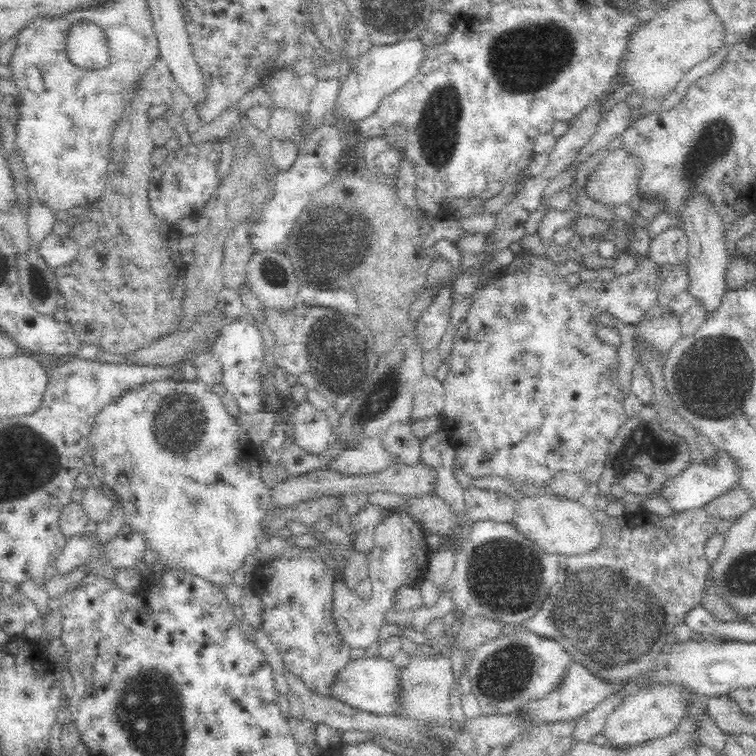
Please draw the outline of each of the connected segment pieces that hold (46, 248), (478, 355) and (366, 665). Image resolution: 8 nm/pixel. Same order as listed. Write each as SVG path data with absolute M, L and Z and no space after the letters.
M50 232L38 243L38 251L48 266L60 267L70 262L78 252L78 244L73 236L59 236Z
M534 255L532 272L528 274L528 278L526 278L526 274L524 274L524 278L520 278L520 272L510 274L508 269L505 268L500 277L477 292L473 306L468 310L467 316L466 320L462 319L460 328L454 328L454 330L458 330L456 334L462 334L462 336L456 336L454 344L450 344L450 339L448 339L444 352L444 356L450 365L448 374L443 381L445 408L441 415L444 421L443 430L455 451L452 470L458 468L458 470L462 470L472 477L500 476L500 478L509 480L510 483L527 490L544 489L546 485L544 482L548 482L548 478L559 471L578 474L588 484L596 483L600 478L600 472L604 467L611 443L621 425L628 418L624 408L626 393L619 389L621 381L617 378L614 382L607 382L606 379L601 378L600 370L608 368L614 360L618 359L614 355L616 348L602 342L594 335L592 325L590 325L593 321L590 308L580 302L580 299L576 296L576 288L566 283L563 271L558 269L547 256L541 257L540 255Z
M363 654L353 655L338 673L332 678L333 682L328 686L328 694L344 704L372 714L384 714L390 712L390 704L396 694L397 667L390 659L382 656L364 657Z

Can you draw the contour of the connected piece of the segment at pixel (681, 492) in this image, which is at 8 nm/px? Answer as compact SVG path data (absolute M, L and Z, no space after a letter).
M719 452L720 462L716 464L702 464L702 466L688 466L682 472L666 478L658 490L658 497L662 496L666 500L666 504L675 510L676 512L682 512L694 507L703 508L705 504L708 504L714 497L724 494L728 489L734 487L736 475L734 475L733 463L730 458Z

